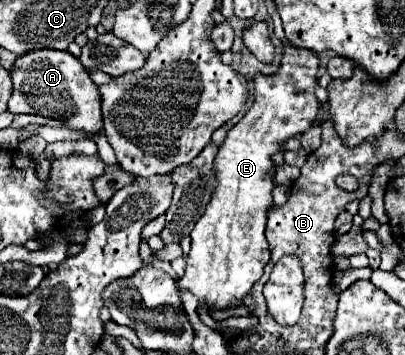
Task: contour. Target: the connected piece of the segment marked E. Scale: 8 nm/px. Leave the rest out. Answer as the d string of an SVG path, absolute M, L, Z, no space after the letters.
M284 47L280 69L272 77L256 75L254 103L248 113L230 129L222 149L216 155L218 187L206 205L204 215L194 225L192 249L186 257L186 273L178 287L186 287L200 301L208 301L210 309L228 309L232 301L244 299L252 285L262 277L270 259L268 241L264 237L266 213L272 205L272 155L282 151L280 143L300 135L318 113L314 87L318 83L318 57L312 51Z

